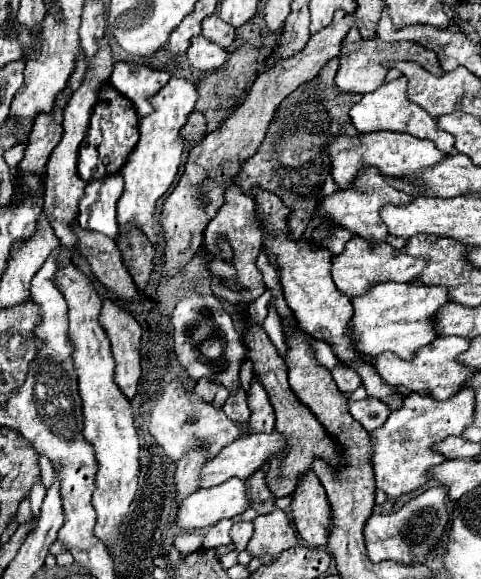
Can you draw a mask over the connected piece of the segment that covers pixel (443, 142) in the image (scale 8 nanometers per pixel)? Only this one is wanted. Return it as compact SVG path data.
M399 77L391 83L383 83L379 89L363 95L363 99L353 105L351 109L351 121L355 125L355 129L359 133L371 133L371 131L401 131L401 133L409 133L413 137L419 137L419 139L429 139L435 143L435 147L443 153L451 153L453 151L453 137L445 131L439 131L435 127L435 119L425 111L421 109L419 105L411 103L409 97L407 97L407 79L405 77Z

